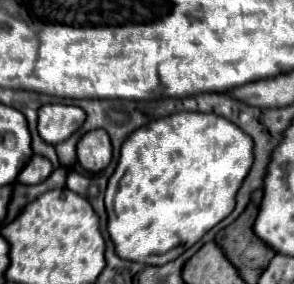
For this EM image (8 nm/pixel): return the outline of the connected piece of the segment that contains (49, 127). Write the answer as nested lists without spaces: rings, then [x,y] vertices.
[[[46,104],[38,110],[38,134],[44,142],[56,146],[76,132],[86,114],[78,106],[68,104]]]

